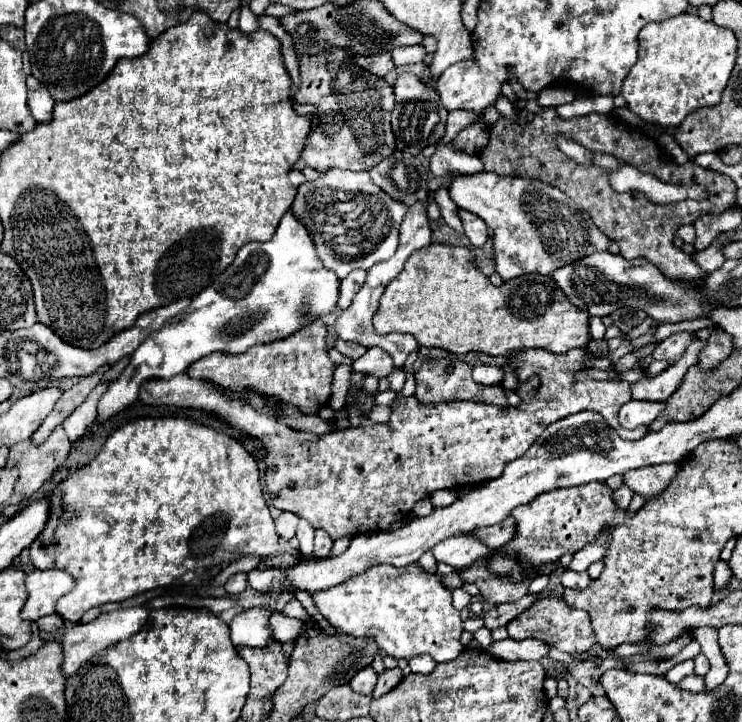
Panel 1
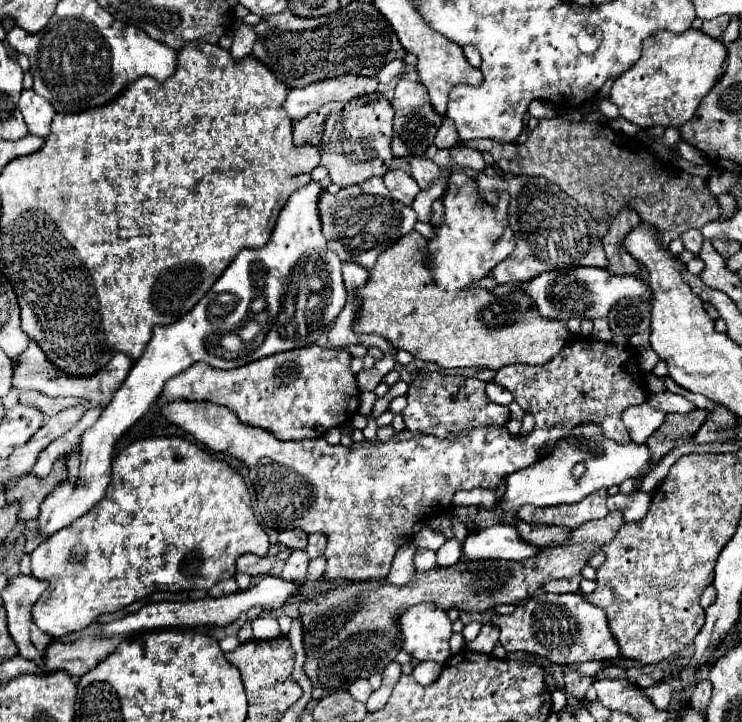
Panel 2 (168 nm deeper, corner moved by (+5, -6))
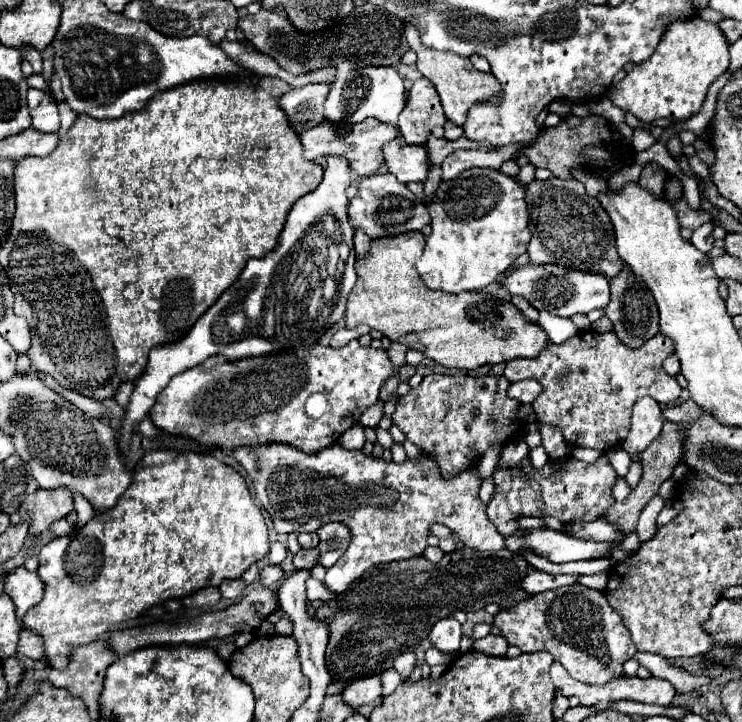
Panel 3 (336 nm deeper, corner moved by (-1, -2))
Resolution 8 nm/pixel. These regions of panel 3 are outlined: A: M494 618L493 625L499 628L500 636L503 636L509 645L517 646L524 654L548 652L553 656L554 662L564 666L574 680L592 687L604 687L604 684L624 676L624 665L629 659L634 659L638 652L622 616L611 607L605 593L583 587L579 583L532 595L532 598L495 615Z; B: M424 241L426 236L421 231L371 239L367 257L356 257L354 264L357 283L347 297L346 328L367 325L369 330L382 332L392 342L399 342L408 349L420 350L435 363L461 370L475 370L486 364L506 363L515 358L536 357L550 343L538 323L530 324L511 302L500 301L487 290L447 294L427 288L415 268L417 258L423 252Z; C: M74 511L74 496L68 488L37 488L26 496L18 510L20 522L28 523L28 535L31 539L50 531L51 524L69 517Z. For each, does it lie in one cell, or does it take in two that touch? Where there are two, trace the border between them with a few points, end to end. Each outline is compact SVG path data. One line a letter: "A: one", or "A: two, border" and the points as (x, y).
A: one
B: one
C: one

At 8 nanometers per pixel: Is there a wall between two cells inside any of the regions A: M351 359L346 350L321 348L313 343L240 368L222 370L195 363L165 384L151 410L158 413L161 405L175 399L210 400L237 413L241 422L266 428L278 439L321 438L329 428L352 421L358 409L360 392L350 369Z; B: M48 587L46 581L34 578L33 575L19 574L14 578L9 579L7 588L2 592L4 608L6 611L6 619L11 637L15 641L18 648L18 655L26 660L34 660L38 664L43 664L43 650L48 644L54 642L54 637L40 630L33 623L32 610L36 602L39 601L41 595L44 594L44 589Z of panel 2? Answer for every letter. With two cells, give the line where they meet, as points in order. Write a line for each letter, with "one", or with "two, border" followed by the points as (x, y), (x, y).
A: one
B: two, border (32, 622), (29, 627), (30, 642), (42, 651)

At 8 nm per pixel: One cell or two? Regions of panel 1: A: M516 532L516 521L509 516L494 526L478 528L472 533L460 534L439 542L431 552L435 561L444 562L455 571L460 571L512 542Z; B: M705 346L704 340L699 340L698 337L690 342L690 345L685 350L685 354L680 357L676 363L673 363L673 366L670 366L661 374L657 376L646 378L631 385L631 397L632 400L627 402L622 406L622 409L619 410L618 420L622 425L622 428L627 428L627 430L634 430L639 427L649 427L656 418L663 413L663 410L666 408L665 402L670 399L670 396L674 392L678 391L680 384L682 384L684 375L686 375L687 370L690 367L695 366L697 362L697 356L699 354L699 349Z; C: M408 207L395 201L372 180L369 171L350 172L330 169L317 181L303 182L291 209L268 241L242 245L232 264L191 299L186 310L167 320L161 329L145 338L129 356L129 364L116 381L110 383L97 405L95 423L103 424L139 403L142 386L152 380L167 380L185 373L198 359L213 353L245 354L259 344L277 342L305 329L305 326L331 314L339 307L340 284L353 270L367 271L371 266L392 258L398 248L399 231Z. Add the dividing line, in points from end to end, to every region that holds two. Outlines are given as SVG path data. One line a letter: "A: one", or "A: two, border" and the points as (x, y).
A: two, border (470, 533), (475, 534), (494, 551)
B: two, border (632, 399), (648, 401), (664, 402)
C: two, border (291, 208), (291, 211), (309, 231), (321, 262), (340, 281)

